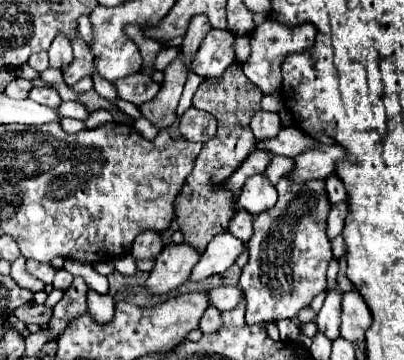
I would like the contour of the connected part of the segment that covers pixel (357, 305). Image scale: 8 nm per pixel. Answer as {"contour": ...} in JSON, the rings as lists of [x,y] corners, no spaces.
{"contour":[[[353,289],[341,299],[341,337],[357,343],[365,339],[365,329],[371,325],[371,313],[359,293]]]}

